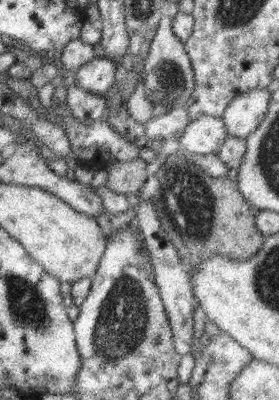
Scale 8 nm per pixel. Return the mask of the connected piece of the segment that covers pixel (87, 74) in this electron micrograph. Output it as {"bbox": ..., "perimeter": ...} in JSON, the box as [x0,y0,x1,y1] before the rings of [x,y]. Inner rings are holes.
{"bbox":[73,57,116,95],"perimeter":[[[96,57],[73,72],[75,84],[96,95],[104,95],[115,84],[116,66],[110,60]]]}

